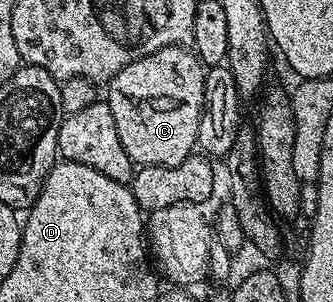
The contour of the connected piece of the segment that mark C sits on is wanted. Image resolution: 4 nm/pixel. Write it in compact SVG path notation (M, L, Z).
M174 44L157 50L137 62L129 62L105 85L105 102L113 110L113 122L117 122L117 135L121 137L121 146L129 154L132 165L148 168L149 166L177 166L185 162L197 148L199 139L199 120L203 116L203 77L204 65L190 47Z

